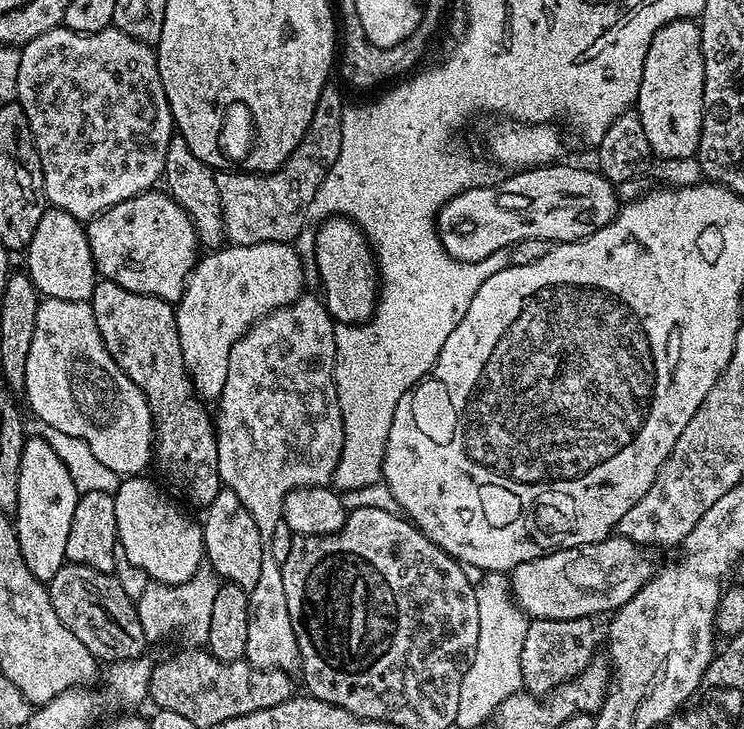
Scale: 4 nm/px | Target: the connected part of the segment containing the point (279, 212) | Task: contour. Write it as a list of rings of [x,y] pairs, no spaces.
[[[325,86],[322,94],[318,98],[318,106],[314,106],[314,118],[310,118],[310,126],[306,130],[306,134],[302,138],[302,142],[298,142],[298,146],[294,150],[294,154],[290,154],[290,158],[286,158],[286,162],[281,168],[274,169],[273,172],[241,172],[239,170],[220,170],[216,172],[216,185],[218,186],[218,198],[222,206],[222,214],[224,215],[224,234],[229,245],[235,246],[254,246],[262,242],[274,242],[275,244],[286,244],[295,241],[300,233],[305,231],[306,217],[308,216],[308,207],[310,202],[314,202],[314,194],[318,194],[318,186],[322,186],[322,182],[326,178],[326,174],[330,174],[330,170],[335,168],[338,162],[338,154],[342,152],[342,114],[346,107],[346,101],[340,97],[340,92],[333,86]]]

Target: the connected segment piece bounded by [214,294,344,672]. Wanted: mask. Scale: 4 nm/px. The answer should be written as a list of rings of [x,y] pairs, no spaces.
[[[301,294],[293,304],[276,308],[270,314],[266,314],[261,320],[256,321],[246,334],[242,334],[242,338],[238,338],[238,342],[234,342],[234,346],[230,350],[230,366],[226,370],[226,386],[222,386],[222,394],[218,401],[220,409],[214,412],[216,445],[218,446],[218,474],[220,475],[221,485],[229,488],[234,494],[238,494],[238,499],[242,502],[242,506],[246,506],[246,510],[250,510],[250,514],[258,526],[258,534],[261,535],[261,577],[258,578],[257,585],[249,589],[248,592],[248,639],[246,641],[244,658],[256,668],[278,668],[287,672],[295,671],[299,667],[300,651],[297,646],[297,638],[294,637],[293,624],[290,622],[289,606],[286,605],[283,565],[276,562],[274,554],[271,553],[271,539],[274,538],[275,527],[283,521],[286,494],[290,494],[299,488],[332,484],[332,476],[336,473],[338,458],[342,454],[342,442],[344,441],[342,410],[338,406],[338,394],[336,393],[336,343],[334,342],[334,334],[336,333],[337,325],[334,323],[330,313],[328,313],[328,308],[324,305],[323,299],[319,295],[308,295]]]

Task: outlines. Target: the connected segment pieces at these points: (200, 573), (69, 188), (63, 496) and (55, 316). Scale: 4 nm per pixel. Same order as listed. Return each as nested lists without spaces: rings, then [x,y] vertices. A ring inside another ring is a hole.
[[[206,564],[201,565],[184,583],[164,584],[149,581],[136,603],[145,641],[152,644],[174,632],[182,632],[186,635],[184,642],[187,647],[205,645],[209,638],[211,611],[219,585],[219,577]]]
[[[63,26],[52,28],[46,34],[38,34],[38,38],[20,48],[20,61],[18,62],[18,80],[16,81],[15,103],[26,110],[26,122],[30,122],[30,130],[34,134],[34,146],[38,150],[38,158],[42,162],[44,175],[44,198],[51,207],[70,214],[81,222],[92,220],[100,216],[108,208],[118,206],[118,202],[126,202],[138,194],[157,187],[158,181],[164,175],[166,166],[166,150],[170,146],[174,135],[172,111],[166,102],[166,94],[162,90],[162,78],[158,74],[158,62],[155,51],[149,45],[138,42],[117,28],[103,28],[94,34],[81,34],[72,32]]]
[[[39,434],[25,439],[22,450],[22,466],[18,474],[18,502],[14,513],[16,537],[22,550],[22,558],[26,562],[26,570],[34,574],[34,578],[50,581],[54,574],[58,574],[60,567],[66,563],[66,538],[70,538],[70,522],[74,522],[74,506],[80,501],[81,493],[77,492],[74,482],[70,478],[70,470],[54,454],[50,446]]]
[[[41,299],[30,355],[26,358],[23,395],[28,396],[28,404],[40,424],[82,438],[82,442],[94,450],[94,458],[110,466],[121,478],[143,473],[143,468],[153,459],[154,425],[148,400],[110,358],[110,350],[106,350],[102,334],[98,334],[98,322],[94,322],[94,310],[87,300]]]

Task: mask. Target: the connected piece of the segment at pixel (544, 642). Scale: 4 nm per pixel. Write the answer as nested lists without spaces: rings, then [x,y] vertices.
[[[593,617],[569,620],[533,619],[522,642],[523,687],[533,696],[547,697],[558,686],[578,676],[593,660],[596,650],[596,628]]]

